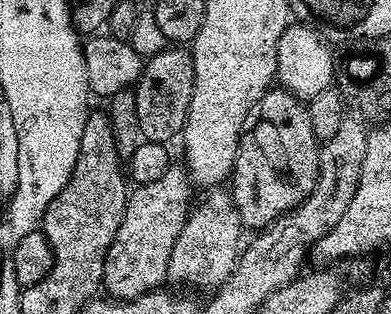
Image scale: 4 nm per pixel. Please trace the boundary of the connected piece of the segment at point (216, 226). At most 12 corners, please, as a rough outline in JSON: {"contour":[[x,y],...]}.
{"contour":[[230,190],[192,206],[168,280],[218,289],[245,234]]}

